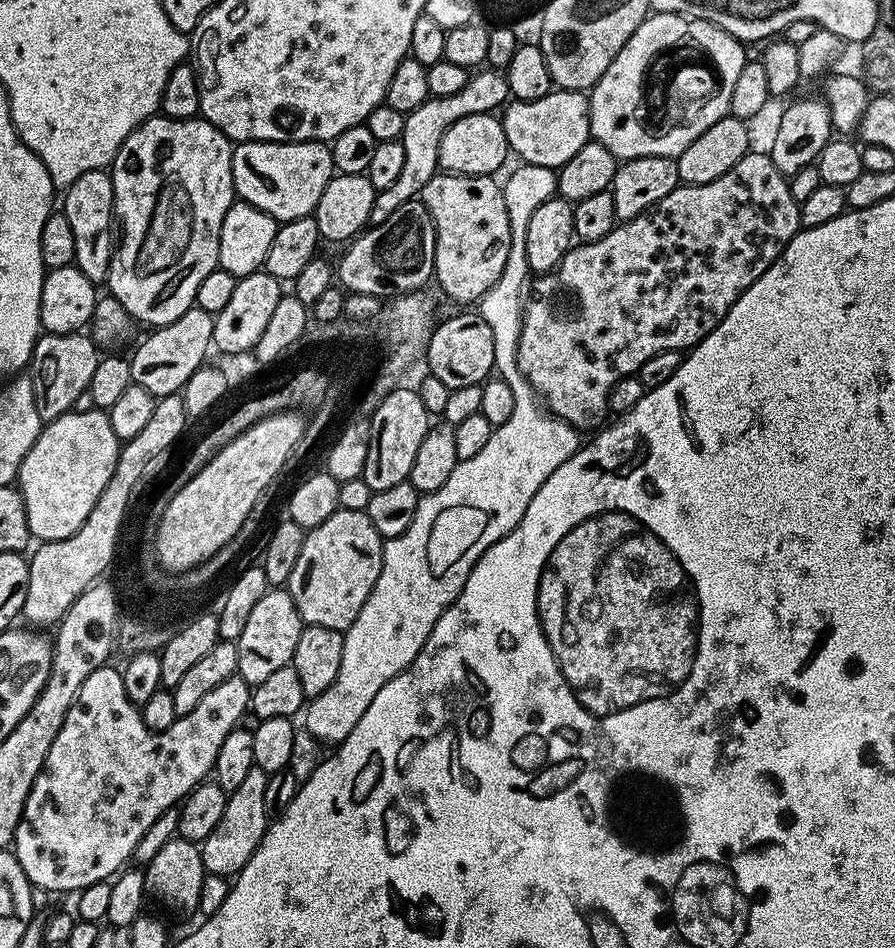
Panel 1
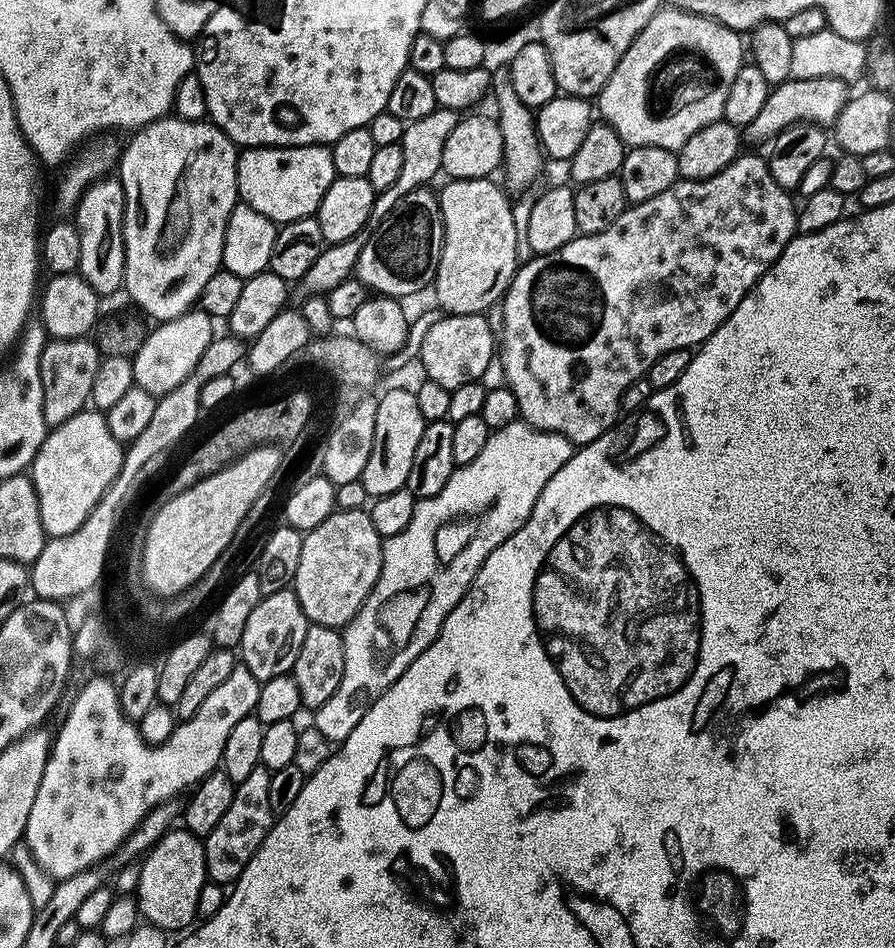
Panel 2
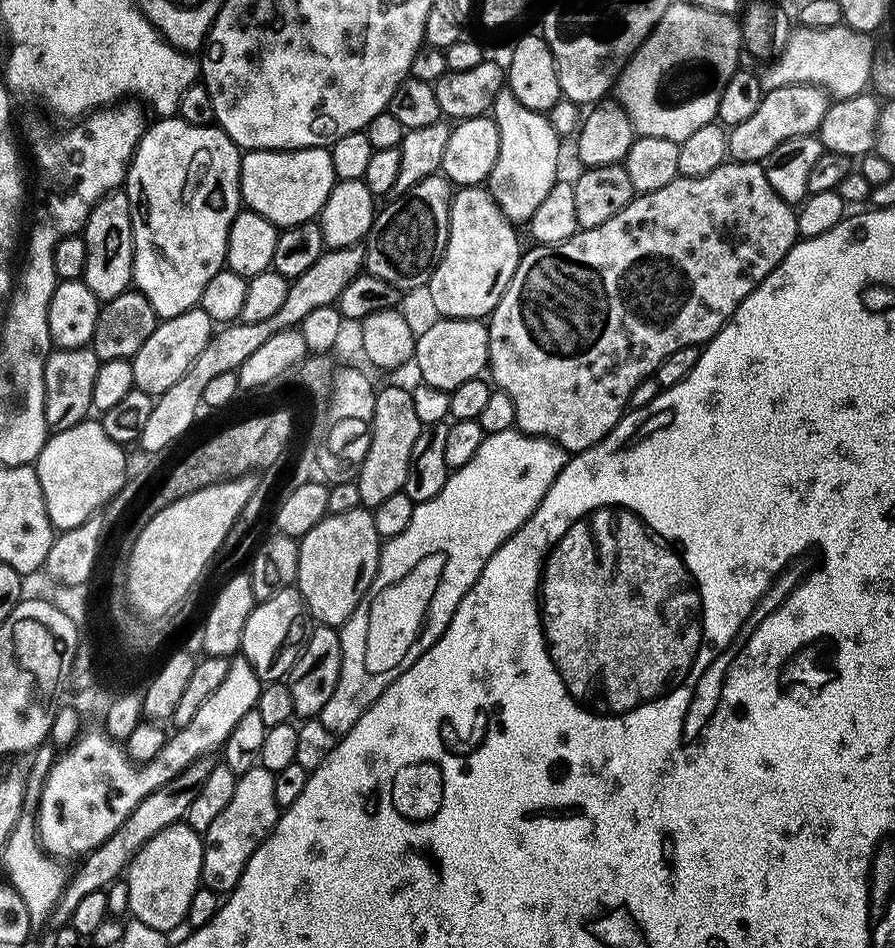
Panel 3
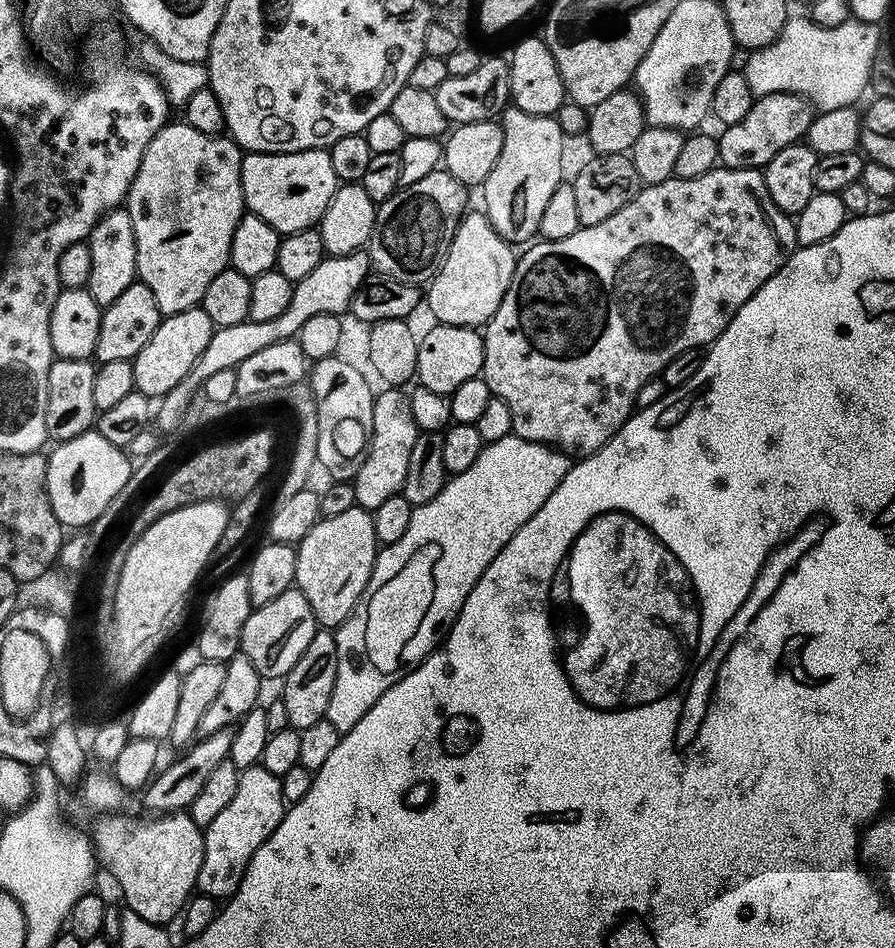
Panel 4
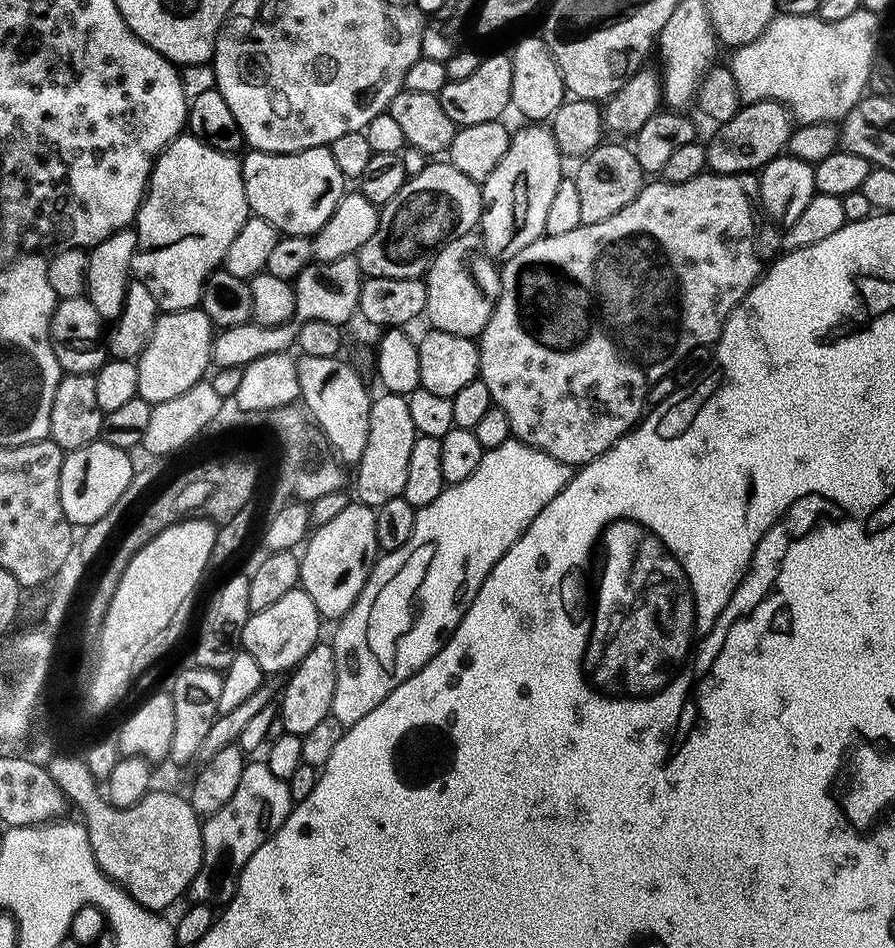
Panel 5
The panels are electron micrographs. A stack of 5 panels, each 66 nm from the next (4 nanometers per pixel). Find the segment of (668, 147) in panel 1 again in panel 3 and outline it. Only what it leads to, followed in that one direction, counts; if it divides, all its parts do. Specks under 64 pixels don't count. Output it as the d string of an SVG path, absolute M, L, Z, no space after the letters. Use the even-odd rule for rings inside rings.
M673 2L662 14L662 18L653 28L652 33L642 42L640 49L628 58L628 63L617 76L614 96L624 108L636 136L650 138L670 138L677 142L690 138L702 126L717 119L719 99L730 78L741 67L742 37L740 25L735 15L727 12L706 10L690 2ZM682 62L698 70L700 62L700 80L710 82L692 82L684 74L684 82L690 82L690 92L658 92L658 78L662 72ZM702 86L702 88L700 88ZM696 88L696 90L694 90ZM668 96L668 98L664 98Z

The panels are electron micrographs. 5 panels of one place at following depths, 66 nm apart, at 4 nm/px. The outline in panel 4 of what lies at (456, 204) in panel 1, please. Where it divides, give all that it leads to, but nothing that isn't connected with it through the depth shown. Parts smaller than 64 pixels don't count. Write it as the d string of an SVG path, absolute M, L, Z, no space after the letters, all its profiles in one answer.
M469 211L460 219L458 230L450 242L450 250L426 288L426 300L430 304L438 324L449 324L454 327L479 329L487 324L489 318L498 310L502 298L512 281L512 275L516 269L517 253L512 253L513 245L504 240L492 228L483 211Z

